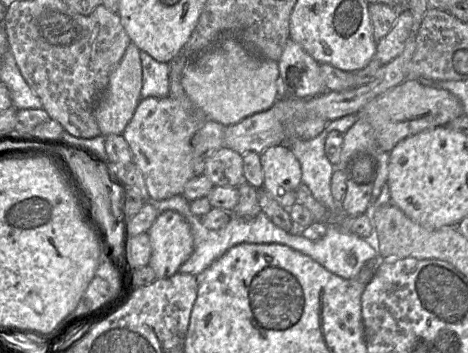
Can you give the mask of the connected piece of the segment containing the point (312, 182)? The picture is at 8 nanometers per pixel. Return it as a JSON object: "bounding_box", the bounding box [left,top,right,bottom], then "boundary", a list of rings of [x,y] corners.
{"bounding_box":[285,131,340,213],"boundary":[[[322,131],[313,139],[290,138],[285,144],[293,152],[301,167],[301,182],[311,191],[314,198],[332,213],[340,213],[340,202],[331,194],[331,178],[336,167],[325,154],[328,134]]]}

